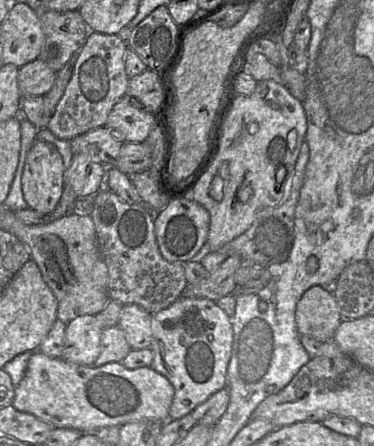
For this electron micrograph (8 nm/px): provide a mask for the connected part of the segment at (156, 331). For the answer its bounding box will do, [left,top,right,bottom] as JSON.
[152,296,233,419]

